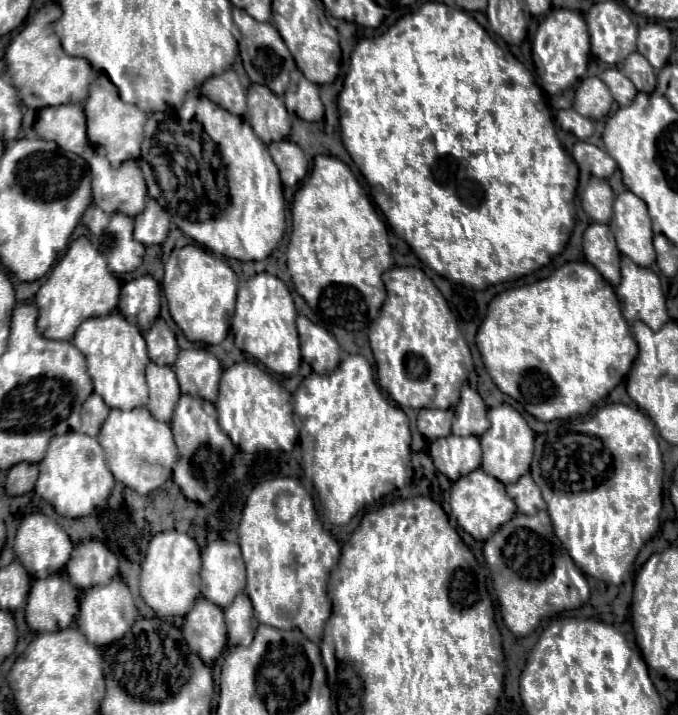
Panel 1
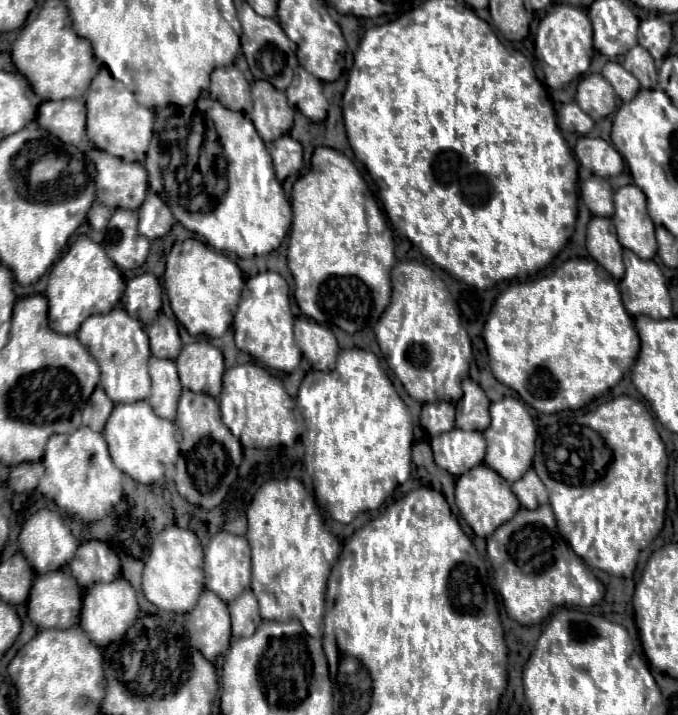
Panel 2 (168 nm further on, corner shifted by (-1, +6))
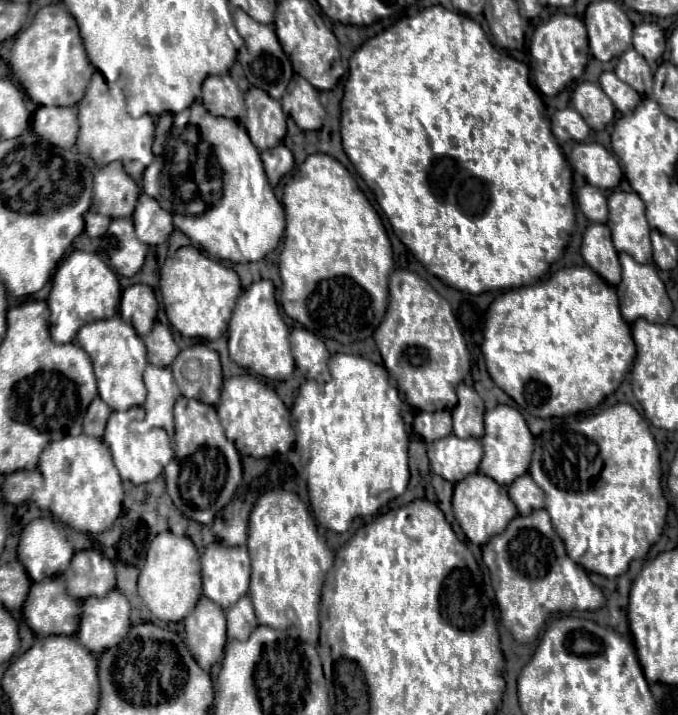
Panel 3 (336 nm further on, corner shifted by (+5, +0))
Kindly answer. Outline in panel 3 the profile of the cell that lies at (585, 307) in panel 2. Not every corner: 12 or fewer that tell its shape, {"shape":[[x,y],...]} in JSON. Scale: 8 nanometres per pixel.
{"shape":[[587,266],[487,312],[493,382],[537,418],[595,408],[635,358]]}

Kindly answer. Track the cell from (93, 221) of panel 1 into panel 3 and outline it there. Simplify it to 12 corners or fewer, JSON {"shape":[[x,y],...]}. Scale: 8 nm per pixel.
{"shape":[[97,212],[85,214],[85,232],[103,236],[109,228],[109,218]]}

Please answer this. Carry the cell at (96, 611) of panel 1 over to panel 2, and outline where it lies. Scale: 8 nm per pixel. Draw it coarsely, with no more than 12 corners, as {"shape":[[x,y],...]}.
{"shape":[[125,578],[83,596],[81,628],[97,646],[119,640],[137,620]]}

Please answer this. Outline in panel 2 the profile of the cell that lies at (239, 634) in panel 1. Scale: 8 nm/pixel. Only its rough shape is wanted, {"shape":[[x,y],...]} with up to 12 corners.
{"shape":[[241,592],[229,604],[233,638],[251,636],[261,622],[257,598]]}

